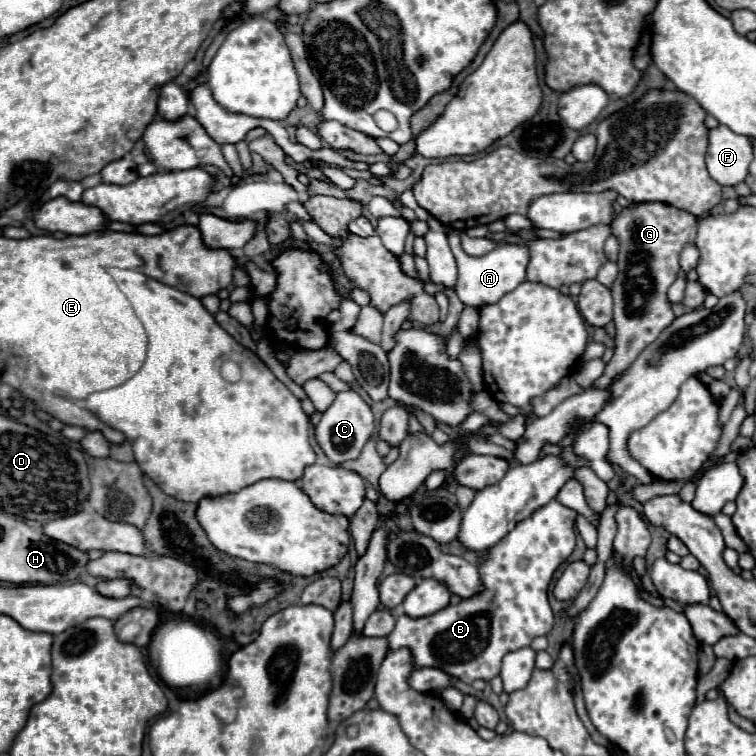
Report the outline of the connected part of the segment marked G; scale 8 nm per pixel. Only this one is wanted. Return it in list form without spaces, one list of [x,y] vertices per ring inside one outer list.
[[[631,202],[613,218],[611,234],[619,240],[619,276],[611,284],[611,294],[615,300],[613,322],[617,328],[615,352],[607,362],[605,372],[591,384],[591,388],[609,388],[613,378],[625,372],[639,352],[675,320],[667,290],[681,272],[681,250],[687,244],[695,244],[697,226],[699,218],[695,214],[667,202]]]

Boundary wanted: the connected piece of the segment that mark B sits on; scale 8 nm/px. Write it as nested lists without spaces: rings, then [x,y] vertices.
[[[557,500],[533,512],[481,558],[479,574],[485,584],[481,594],[431,616],[399,616],[395,630],[389,634],[389,648],[407,646],[415,656],[415,668],[443,668],[465,684],[477,678],[489,682],[499,676],[505,654],[529,646],[535,636],[545,636],[553,628],[547,588],[557,566],[575,548],[575,518],[577,512]]]

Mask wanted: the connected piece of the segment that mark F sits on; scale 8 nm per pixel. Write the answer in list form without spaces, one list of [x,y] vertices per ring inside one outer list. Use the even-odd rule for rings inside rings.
[[[717,126],[709,132],[707,170],[721,186],[737,186],[747,178],[753,144],[747,136],[731,132],[727,126]]]

